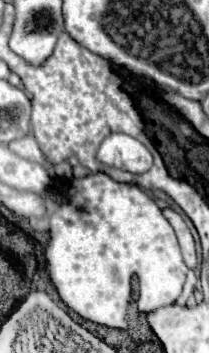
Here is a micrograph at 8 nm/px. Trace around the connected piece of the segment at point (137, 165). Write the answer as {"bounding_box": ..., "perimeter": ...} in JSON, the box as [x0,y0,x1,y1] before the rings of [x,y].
{"bounding_box":[99,134,153,172],"perimeter":[[[109,134],[99,146],[99,162],[127,172],[147,172],[153,164],[149,150],[127,134]]]}

